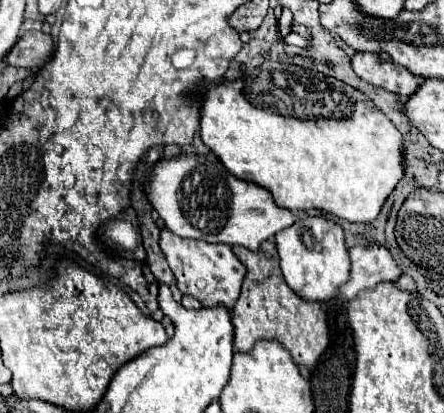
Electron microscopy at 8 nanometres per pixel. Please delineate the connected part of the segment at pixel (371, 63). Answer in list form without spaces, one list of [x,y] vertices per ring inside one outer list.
[[[358,52],[352,58],[352,68],[368,84],[386,88],[402,98],[410,98],[420,86],[420,78],[416,78],[408,68],[394,62],[382,62],[372,52]]]

